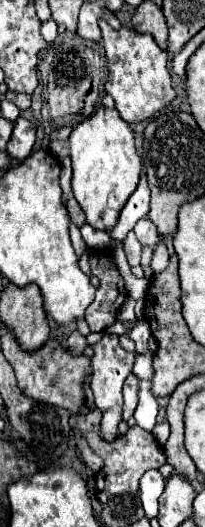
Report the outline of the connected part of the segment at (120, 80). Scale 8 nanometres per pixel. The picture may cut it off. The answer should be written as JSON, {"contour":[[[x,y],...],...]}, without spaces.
{"contour":[[[99,21],[99,29],[103,35],[103,49],[107,57],[107,81],[105,91],[115,99],[115,107],[127,123],[139,123],[149,119],[153,113],[161,111],[175,99],[175,91],[171,85],[171,75],[167,69],[167,53],[159,49],[147,33],[137,33],[131,27],[111,29],[107,23]]]}

